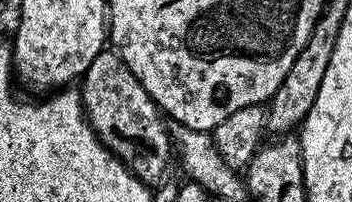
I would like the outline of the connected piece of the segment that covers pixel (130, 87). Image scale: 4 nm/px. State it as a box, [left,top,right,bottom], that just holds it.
[79,49,170,184]

